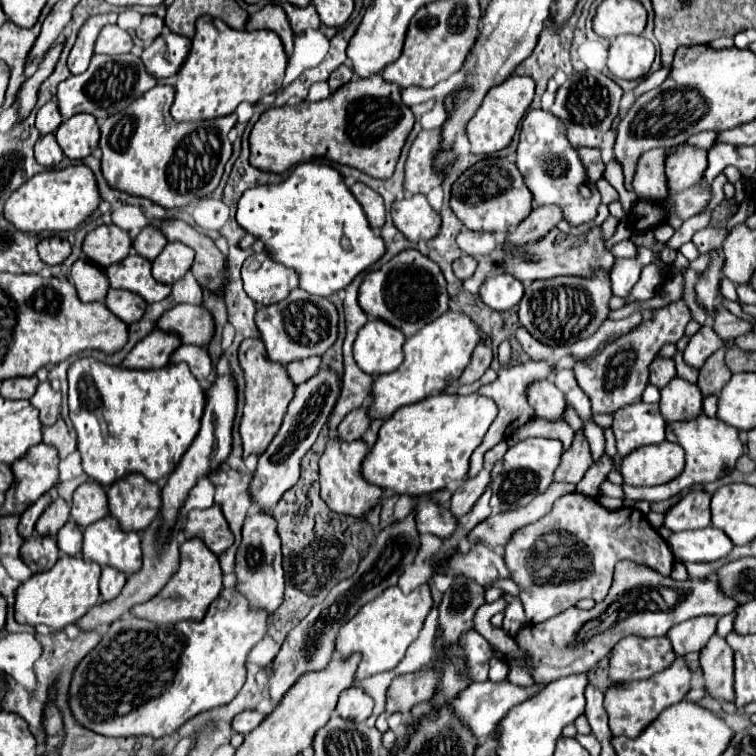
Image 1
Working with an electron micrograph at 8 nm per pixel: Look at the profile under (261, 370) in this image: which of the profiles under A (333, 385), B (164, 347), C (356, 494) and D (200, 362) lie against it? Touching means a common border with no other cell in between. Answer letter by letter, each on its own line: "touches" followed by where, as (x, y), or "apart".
A: touches (281, 422)
B: apart
C: apart
D: apart

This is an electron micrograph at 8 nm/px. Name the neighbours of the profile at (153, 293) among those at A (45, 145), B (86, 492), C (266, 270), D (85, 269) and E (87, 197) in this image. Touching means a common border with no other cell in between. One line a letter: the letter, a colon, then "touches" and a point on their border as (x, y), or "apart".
A: apart
B: apart
C: apart
D: touches (107, 277)
E: apart

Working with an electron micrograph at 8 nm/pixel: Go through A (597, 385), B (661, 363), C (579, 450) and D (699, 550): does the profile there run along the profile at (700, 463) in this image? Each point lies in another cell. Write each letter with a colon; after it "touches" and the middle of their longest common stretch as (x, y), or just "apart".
A: apart
B: apart
C: apart
D: apart

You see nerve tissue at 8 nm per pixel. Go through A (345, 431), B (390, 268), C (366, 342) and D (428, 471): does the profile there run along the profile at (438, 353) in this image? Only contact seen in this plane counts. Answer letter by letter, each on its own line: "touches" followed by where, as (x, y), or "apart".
A: touches (368, 414)
B: touches (427, 323)
C: touches (399, 364)
D: touches (415, 402)

